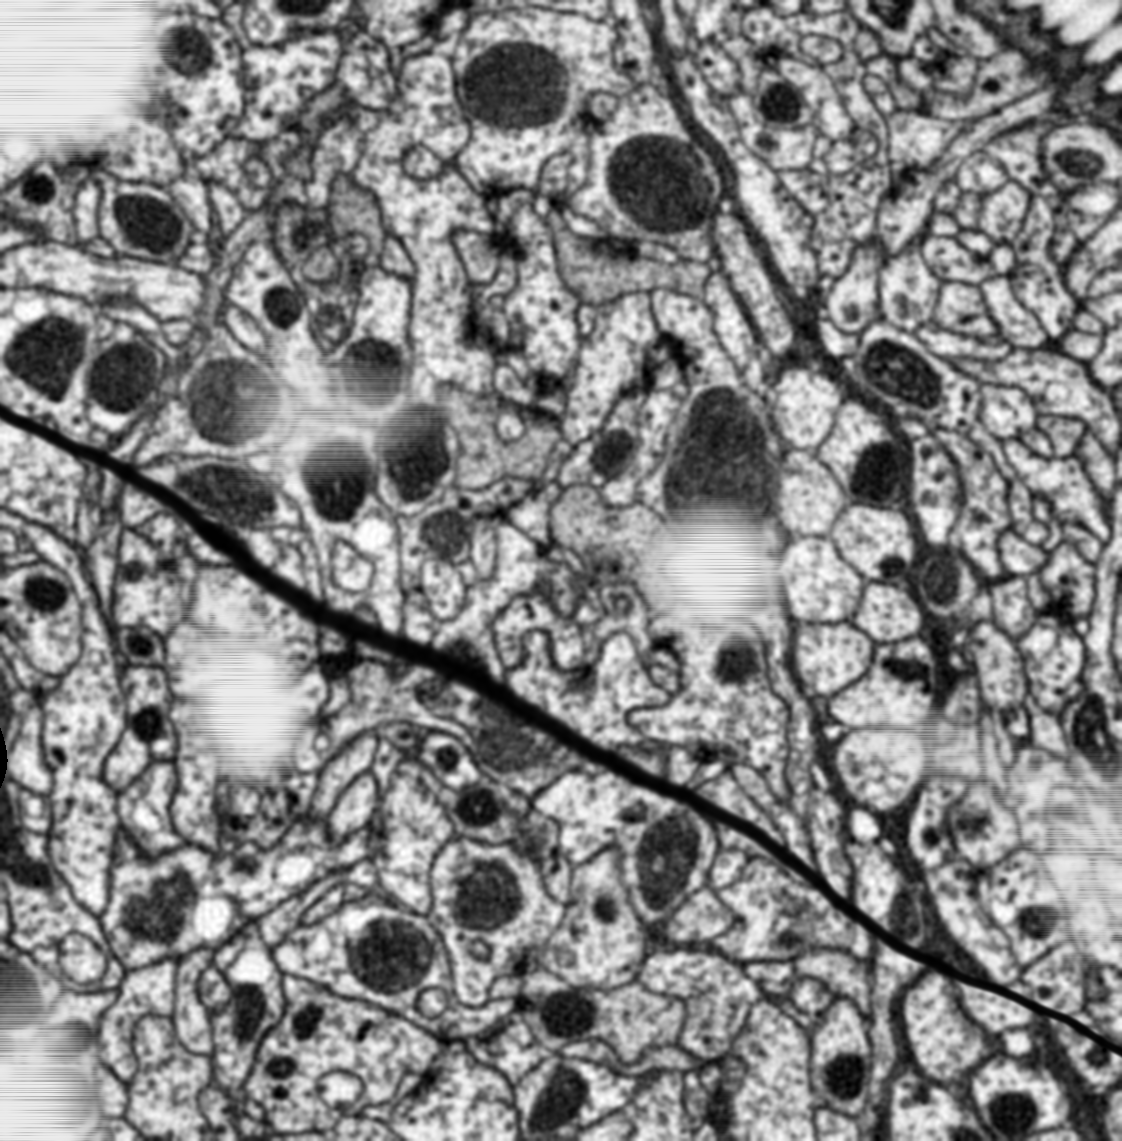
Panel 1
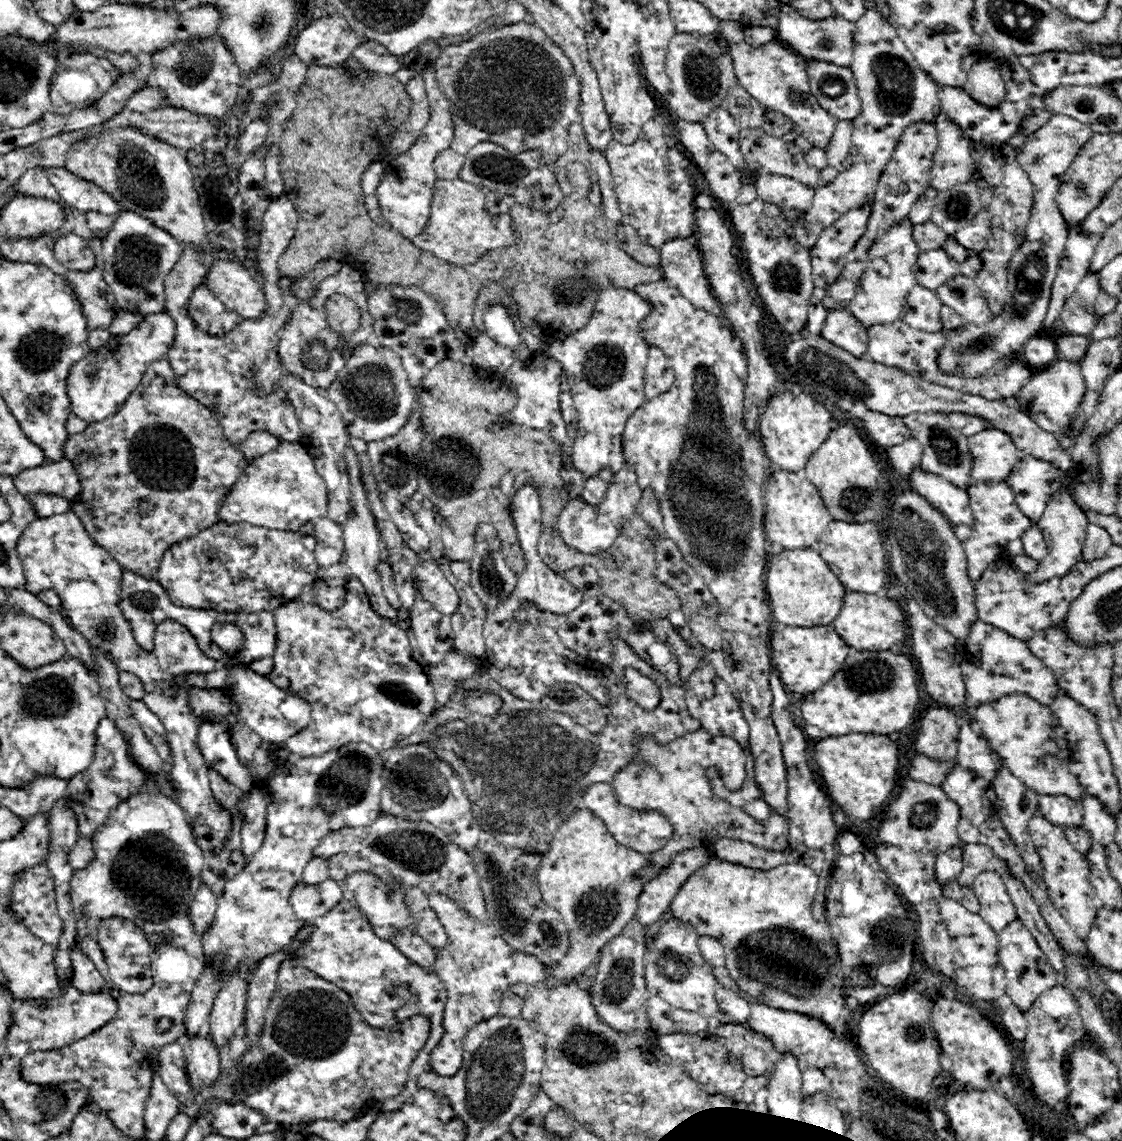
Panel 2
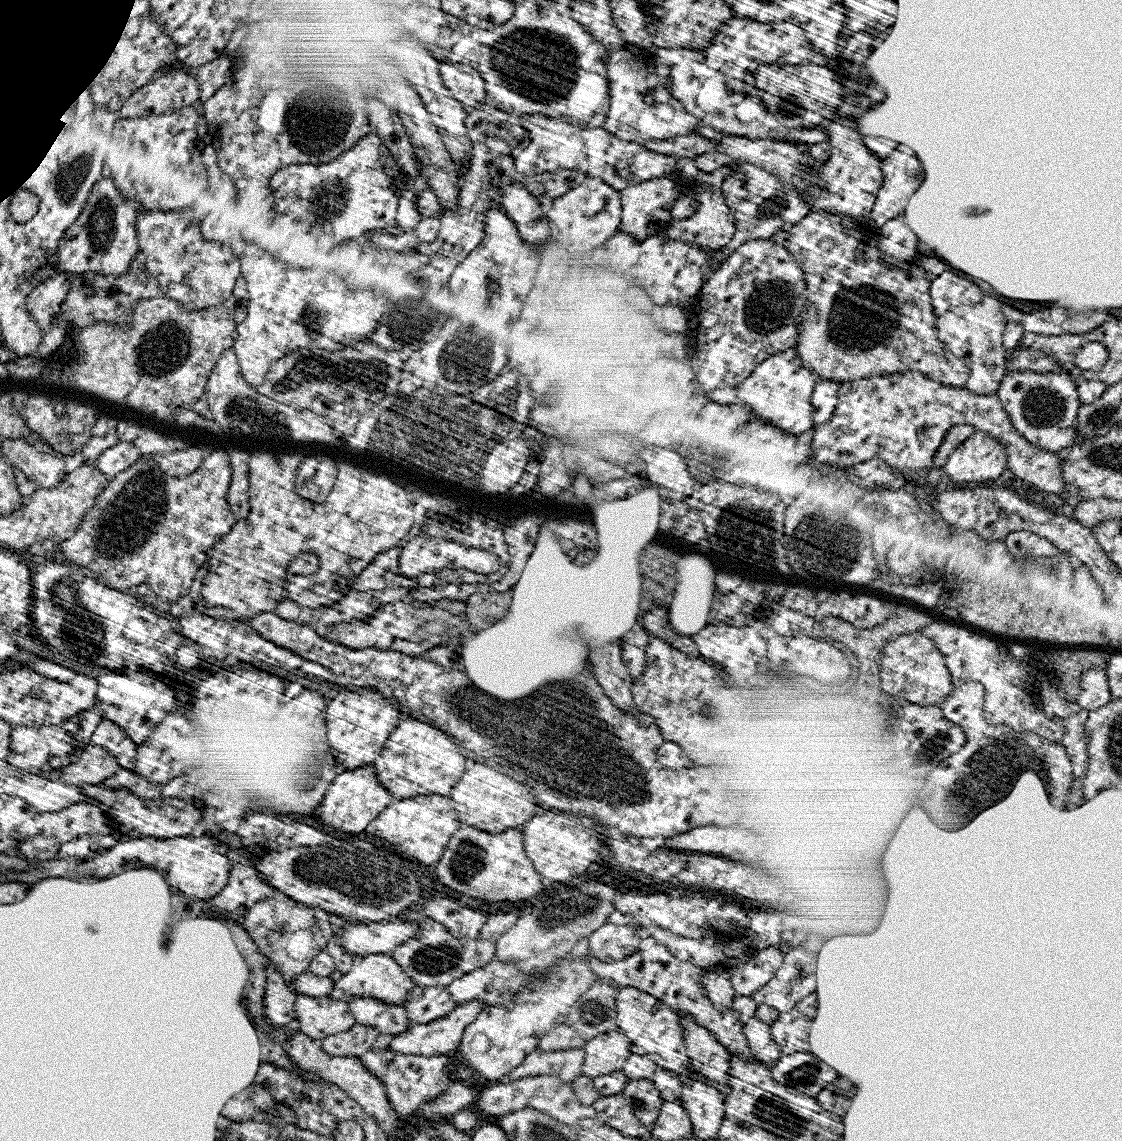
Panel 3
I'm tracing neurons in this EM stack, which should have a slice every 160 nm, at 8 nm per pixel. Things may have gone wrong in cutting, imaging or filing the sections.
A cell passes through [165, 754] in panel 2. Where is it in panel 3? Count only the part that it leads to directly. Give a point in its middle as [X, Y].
[692, 146]

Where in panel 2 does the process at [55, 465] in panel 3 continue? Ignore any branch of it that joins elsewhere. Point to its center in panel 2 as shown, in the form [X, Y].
[786, 1103]

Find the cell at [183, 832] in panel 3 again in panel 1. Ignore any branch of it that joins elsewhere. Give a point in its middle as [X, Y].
[1035, 775]

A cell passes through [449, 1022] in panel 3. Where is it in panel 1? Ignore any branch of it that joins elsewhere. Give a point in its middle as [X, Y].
[1065, 432]

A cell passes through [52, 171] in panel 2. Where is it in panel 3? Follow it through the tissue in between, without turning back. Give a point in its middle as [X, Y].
[1117, 403]

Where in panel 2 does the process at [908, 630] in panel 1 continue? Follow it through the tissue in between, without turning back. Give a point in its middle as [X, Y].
[867, 623]

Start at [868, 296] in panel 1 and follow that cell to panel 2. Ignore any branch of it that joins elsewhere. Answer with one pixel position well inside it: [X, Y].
[840, 327]

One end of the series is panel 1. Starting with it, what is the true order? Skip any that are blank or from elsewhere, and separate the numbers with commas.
1, 3, 2

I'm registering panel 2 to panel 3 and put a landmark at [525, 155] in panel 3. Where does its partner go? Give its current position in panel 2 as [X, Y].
[229, 831]

